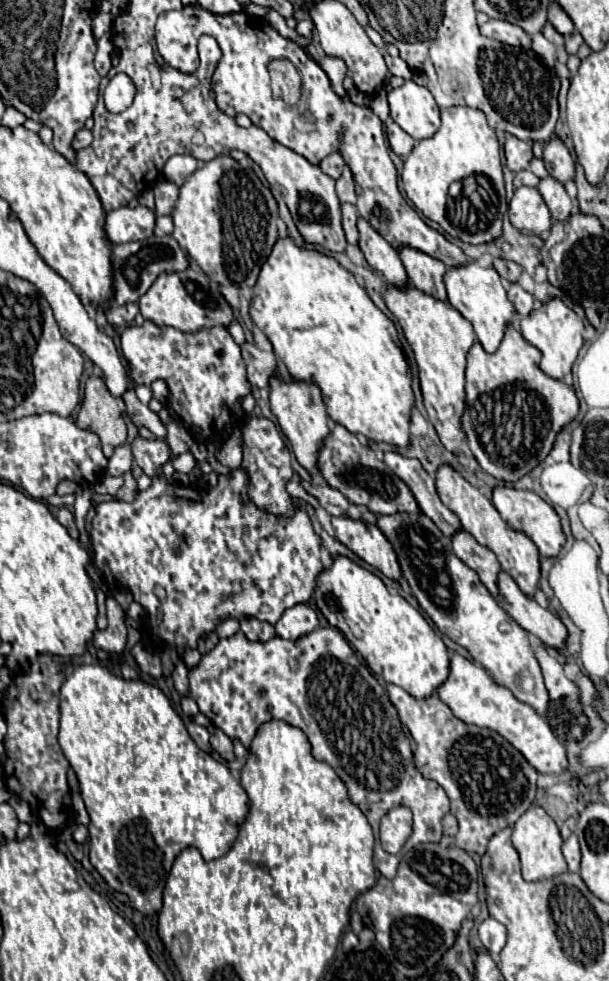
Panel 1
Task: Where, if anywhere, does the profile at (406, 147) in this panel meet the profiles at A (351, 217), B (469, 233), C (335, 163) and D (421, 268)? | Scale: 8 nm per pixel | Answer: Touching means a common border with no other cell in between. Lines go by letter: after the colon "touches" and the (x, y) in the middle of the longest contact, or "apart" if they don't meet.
A: apart
B: touches (410, 151)
C: apart
D: apart

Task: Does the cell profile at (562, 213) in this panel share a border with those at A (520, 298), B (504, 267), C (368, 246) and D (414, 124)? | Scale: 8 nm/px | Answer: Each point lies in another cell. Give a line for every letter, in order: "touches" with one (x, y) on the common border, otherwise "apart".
A: apart
B: apart
C: apart
D: apart

